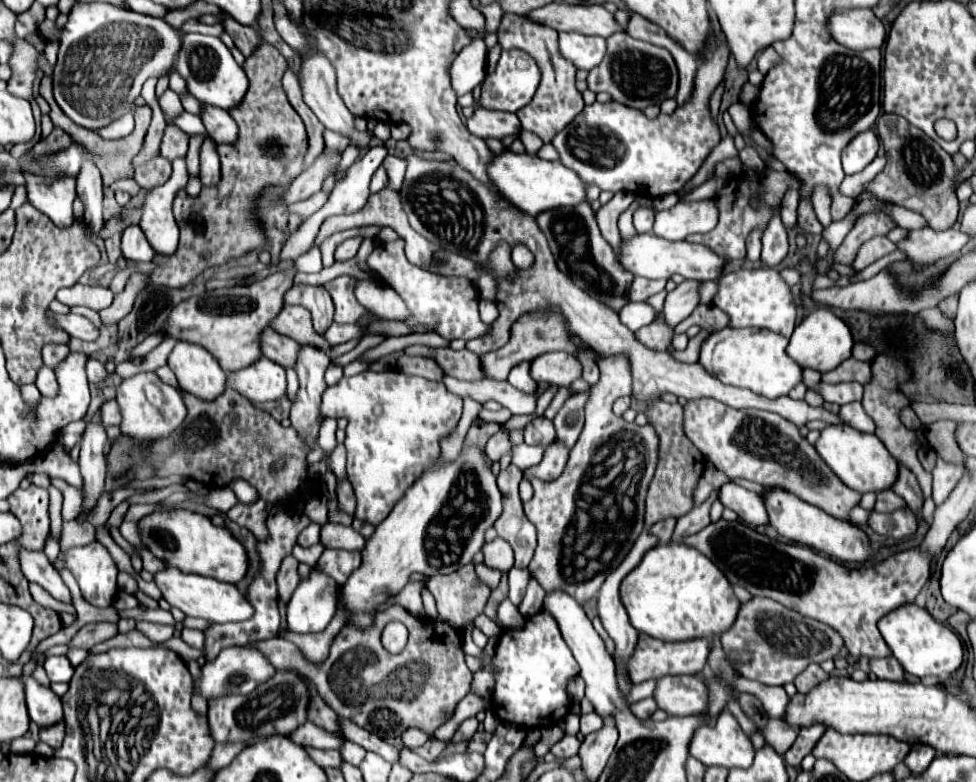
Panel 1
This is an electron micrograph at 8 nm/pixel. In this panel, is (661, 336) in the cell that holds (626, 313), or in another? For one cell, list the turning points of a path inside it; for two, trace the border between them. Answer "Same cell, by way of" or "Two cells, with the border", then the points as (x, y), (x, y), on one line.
Two cells, with the border (634, 332), (640, 329), (640, 327), (650, 325), (650, 323), (653, 323), (654, 319), (656, 318), (656, 310), (649, 303), (646, 302)

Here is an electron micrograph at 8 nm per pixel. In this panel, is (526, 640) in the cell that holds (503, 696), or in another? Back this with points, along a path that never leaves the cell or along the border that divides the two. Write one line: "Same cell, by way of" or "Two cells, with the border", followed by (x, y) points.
Same cell, by way of (509, 693)

